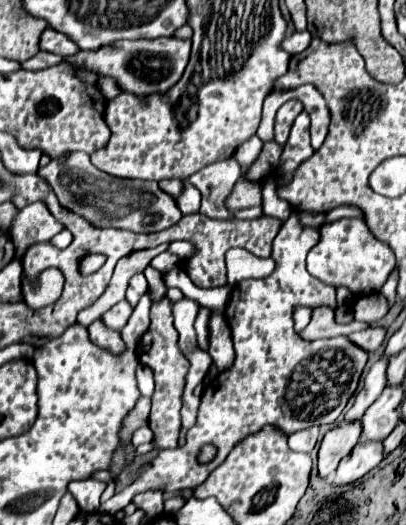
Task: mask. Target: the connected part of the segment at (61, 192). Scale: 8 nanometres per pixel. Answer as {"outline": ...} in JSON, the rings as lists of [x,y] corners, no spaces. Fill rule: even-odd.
{"outline":[[[67,152],[61,158],[51,160],[37,172],[55,190],[59,202],[99,228],[123,228],[133,232],[159,232],[181,220],[181,212],[175,198],[167,196],[155,182],[123,180],[99,172],[85,152]]]}

